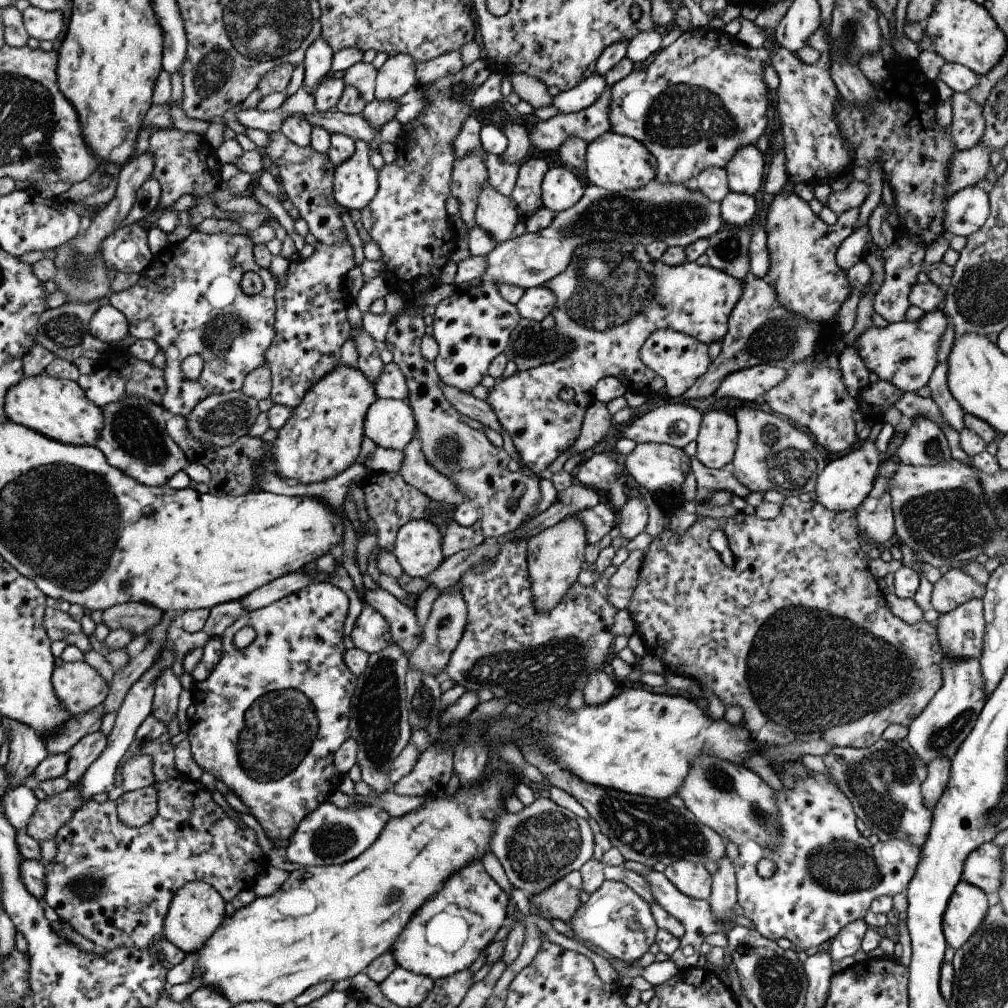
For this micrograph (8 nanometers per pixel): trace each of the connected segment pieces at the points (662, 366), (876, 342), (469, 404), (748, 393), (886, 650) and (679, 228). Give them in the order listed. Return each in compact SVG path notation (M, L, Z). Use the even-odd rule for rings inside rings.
M658 329L645 340L639 353L640 358L665 380L663 392L667 398L682 400L683 394L693 385L693 382L708 370L711 363L708 347L699 340L672 329Z
M938 309L926 313L916 322L904 320L883 328L872 325L857 337L853 347L870 373L878 375L882 381L892 383L902 393L915 393L929 383L936 368L936 352L945 328L946 314Z
M444 381L439 382L439 387L443 390L446 400L459 412L496 430L504 428L497 419L495 412L490 405L482 399L476 398L470 391L457 389L455 386L448 386Z
M756 365L729 374L715 392L717 398L754 402L780 382L787 372L780 366Z
M792 495L782 503L780 513L773 519L760 519L757 515L744 512L723 519L698 519L682 538L676 538L668 530L662 538L652 539L650 550L646 552L644 551L638 584L626 609L646 646L647 658L660 659L662 672L672 671L692 677L702 691L714 692L726 707L741 706L743 724L760 745L784 746L792 744L794 740L825 740L836 747L868 749L881 739L884 730L891 724L909 727L943 685L941 668L944 658L940 644L936 644L935 624L922 620L911 625L890 610L884 592L868 570L870 560L867 550L859 543L857 512L854 509L834 513L816 501L802 502ZM715 530L721 530L726 535L736 561L733 566L727 565L709 543L710 535Z
M650 181L639 189L624 189L622 192L612 192L608 189L587 185L583 195L574 206L554 215L550 226L535 233L524 233L516 238L498 244L488 256L486 276L491 280L521 286L524 290L530 287L545 285L549 280L567 270L571 263L573 252L594 241L608 241L620 244L642 244L648 246L654 241L662 241L667 247L684 247L700 239L707 239L724 228L721 215L721 204L710 200L702 191L692 191L686 184L664 184Z

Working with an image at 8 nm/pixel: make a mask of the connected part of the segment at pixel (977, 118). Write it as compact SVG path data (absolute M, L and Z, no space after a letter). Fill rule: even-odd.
M967 92L951 95L953 117L951 135L957 150L971 149L982 138L985 131L983 105L972 100Z

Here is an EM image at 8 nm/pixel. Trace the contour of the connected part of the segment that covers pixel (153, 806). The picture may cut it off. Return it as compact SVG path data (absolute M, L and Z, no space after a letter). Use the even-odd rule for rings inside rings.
M152 786L123 793L114 801L120 822L129 827L141 827L150 822L157 813L158 793Z

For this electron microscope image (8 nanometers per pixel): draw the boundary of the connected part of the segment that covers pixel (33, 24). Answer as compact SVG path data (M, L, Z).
M29 5L23 12L23 23L30 37L54 42L64 24L64 15L62 11L48 12L41 8Z

